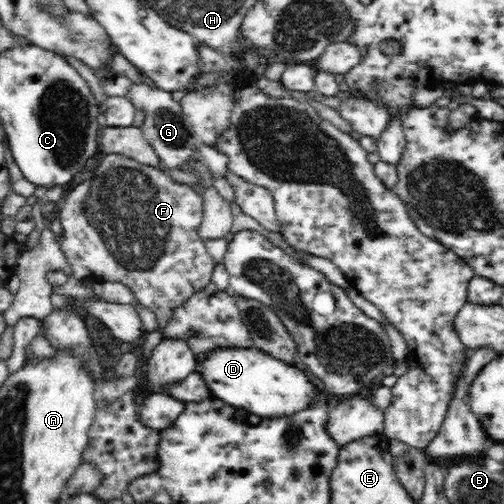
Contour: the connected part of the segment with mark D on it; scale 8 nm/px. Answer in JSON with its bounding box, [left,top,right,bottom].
[195,346,316,419]

